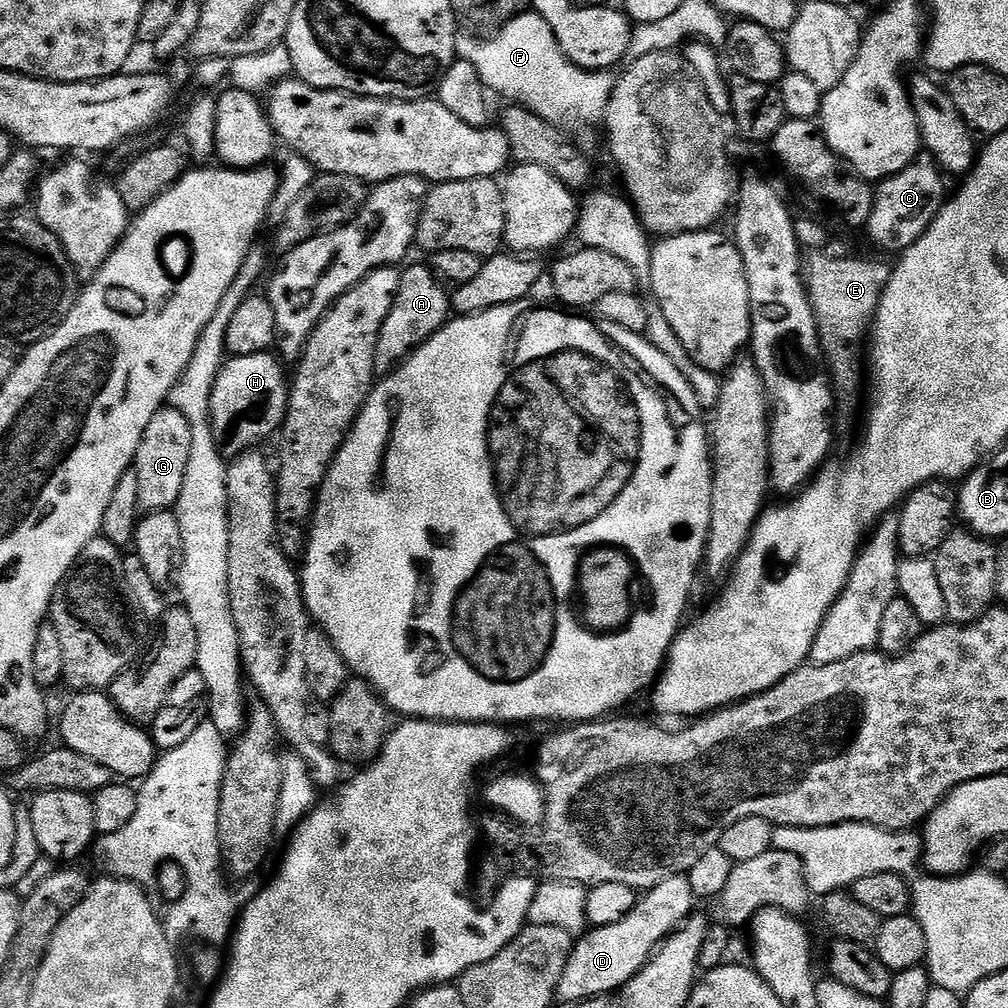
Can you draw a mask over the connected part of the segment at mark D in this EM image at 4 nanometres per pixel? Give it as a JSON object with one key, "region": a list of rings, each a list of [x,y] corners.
{"region":[[[687,875],[666,878],[666,882],[647,889],[622,922],[585,931],[575,941],[566,970],[562,972],[562,982],[558,982],[556,995],[559,1003],[574,1006],[579,1000],[619,993],[647,966],[656,949],[693,915],[695,908],[692,907],[697,904]]]}

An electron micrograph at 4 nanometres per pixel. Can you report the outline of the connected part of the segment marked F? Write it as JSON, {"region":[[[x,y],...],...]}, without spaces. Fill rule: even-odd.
{"region":[[[529,10],[521,16],[516,16],[507,26],[495,33],[494,38],[472,39],[476,40],[468,40],[465,44],[463,41],[459,45],[458,56],[476,67],[489,93],[496,95],[497,92],[498,95],[505,96],[508,102],[528,108],[557,128],[571,130],[573,133],[584,132],[603,121],[612,92],[616,88],[617,77],[611,71],[588,71],[579,68],[565,58],[559,48],[559,42],[555,40],[554,30],[536,11]]]}

